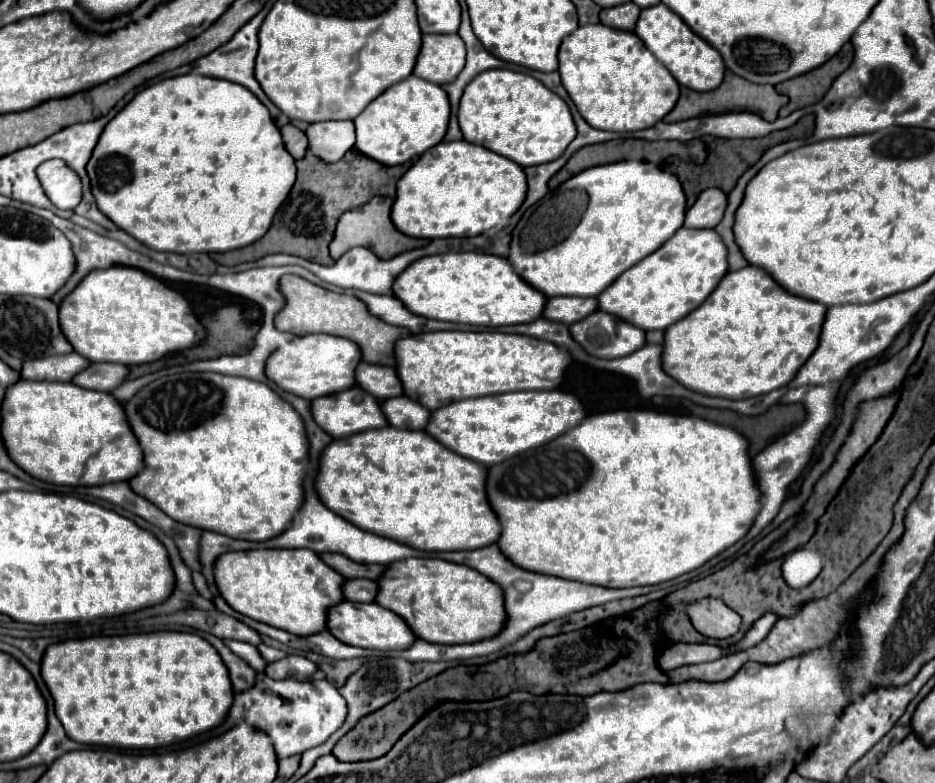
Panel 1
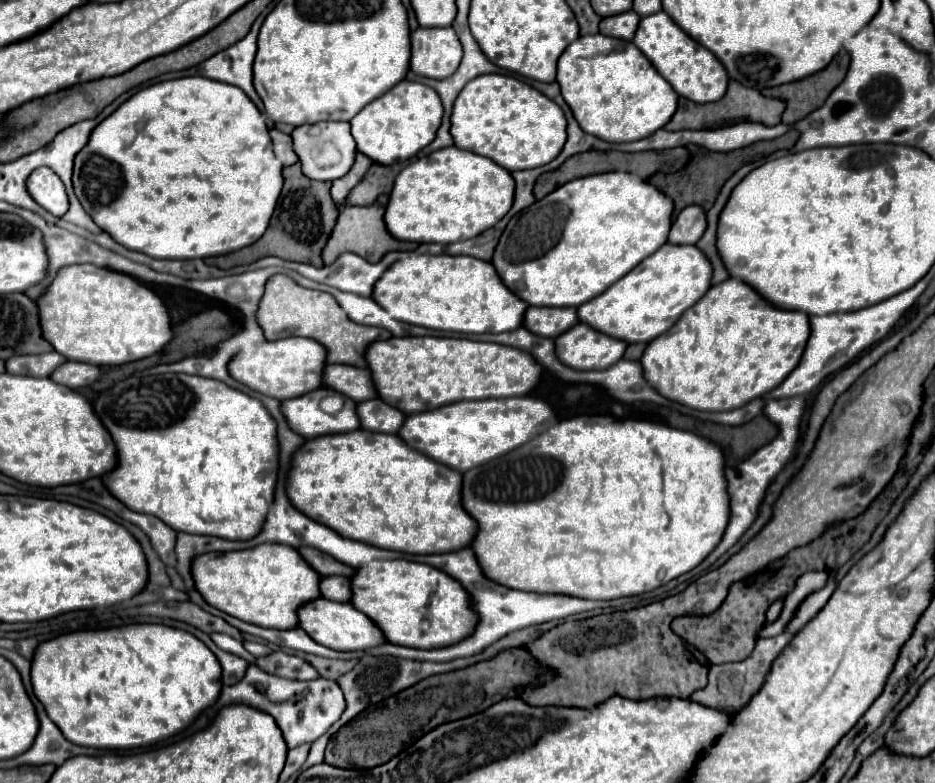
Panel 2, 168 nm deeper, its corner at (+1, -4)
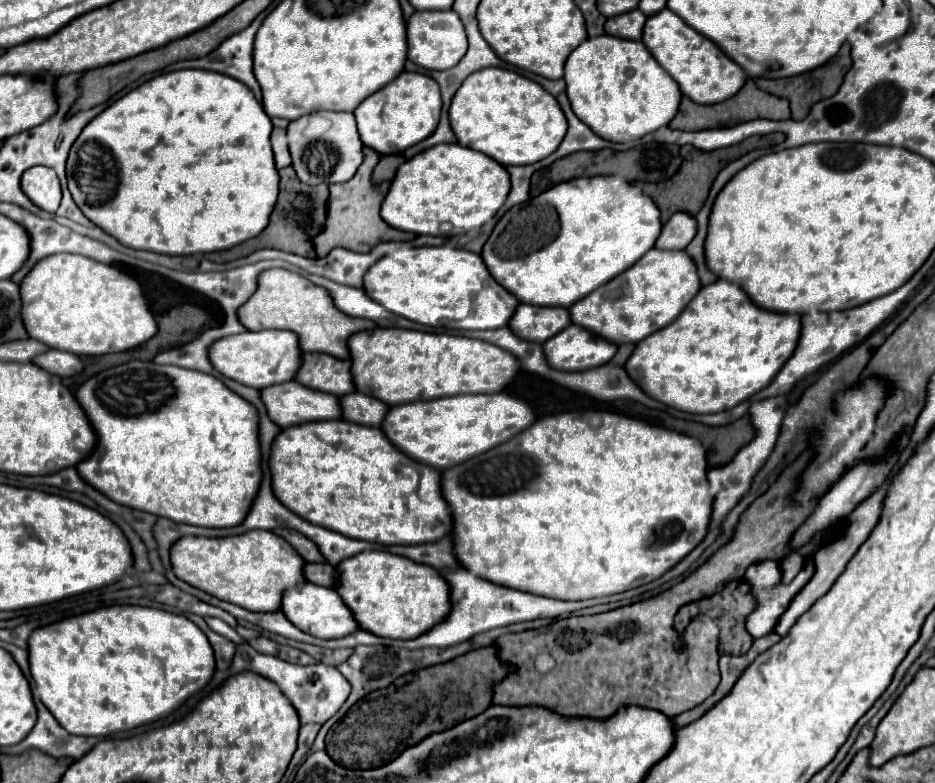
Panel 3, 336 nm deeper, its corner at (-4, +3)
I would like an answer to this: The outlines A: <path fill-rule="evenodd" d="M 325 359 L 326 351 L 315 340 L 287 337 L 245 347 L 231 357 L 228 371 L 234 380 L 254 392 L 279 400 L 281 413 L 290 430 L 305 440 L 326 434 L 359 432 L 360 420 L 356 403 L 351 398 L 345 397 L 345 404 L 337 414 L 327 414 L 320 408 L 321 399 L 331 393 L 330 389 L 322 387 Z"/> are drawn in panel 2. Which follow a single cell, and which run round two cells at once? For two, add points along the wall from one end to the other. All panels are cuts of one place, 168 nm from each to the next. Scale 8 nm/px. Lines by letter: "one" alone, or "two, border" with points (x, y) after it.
A: two, border (321, 387), (319, 386), (304, 394), (280, 401)

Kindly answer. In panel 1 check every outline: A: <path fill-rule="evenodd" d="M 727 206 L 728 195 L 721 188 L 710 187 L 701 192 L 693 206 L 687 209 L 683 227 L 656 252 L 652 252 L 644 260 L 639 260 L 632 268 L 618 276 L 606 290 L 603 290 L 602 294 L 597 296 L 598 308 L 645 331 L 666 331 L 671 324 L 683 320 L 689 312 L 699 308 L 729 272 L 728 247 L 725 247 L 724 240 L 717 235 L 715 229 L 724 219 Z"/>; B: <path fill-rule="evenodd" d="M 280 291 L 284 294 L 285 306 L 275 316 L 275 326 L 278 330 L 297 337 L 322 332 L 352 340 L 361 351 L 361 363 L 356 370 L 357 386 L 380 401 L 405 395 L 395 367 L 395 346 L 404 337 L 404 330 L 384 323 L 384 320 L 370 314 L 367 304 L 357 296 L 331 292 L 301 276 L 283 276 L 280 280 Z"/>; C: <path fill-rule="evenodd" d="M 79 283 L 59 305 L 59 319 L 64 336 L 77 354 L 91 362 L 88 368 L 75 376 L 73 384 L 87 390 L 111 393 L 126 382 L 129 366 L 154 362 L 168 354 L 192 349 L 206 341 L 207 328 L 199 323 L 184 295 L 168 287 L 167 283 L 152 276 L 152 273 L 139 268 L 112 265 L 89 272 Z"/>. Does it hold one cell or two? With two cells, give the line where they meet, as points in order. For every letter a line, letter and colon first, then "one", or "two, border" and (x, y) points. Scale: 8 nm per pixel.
A: two, border (683, 227), (710, 227), (714, 229)
B: two, border (361, 361), (378, 364), (394, 367)
C: two, border (91, 363), (117, 362), (123, 363), (127, 367)

